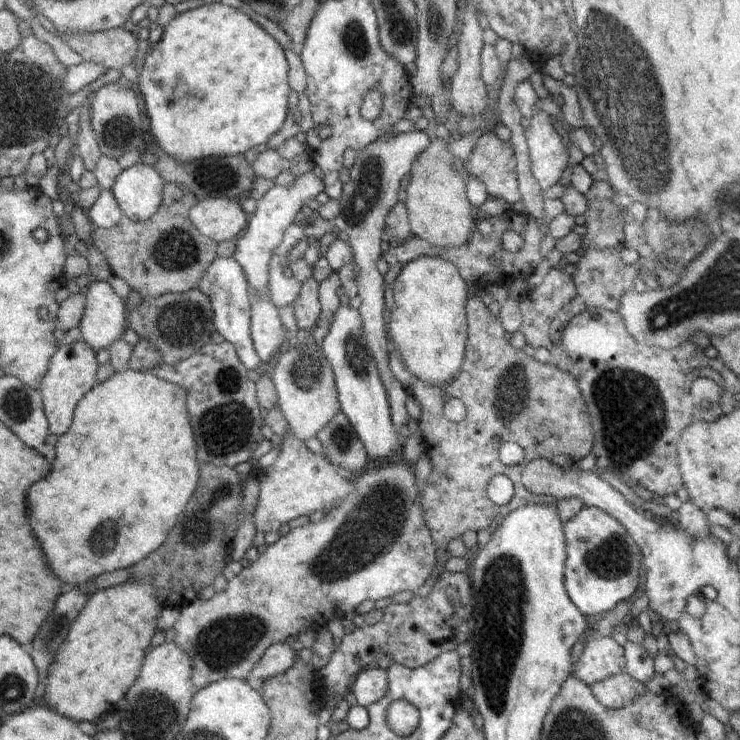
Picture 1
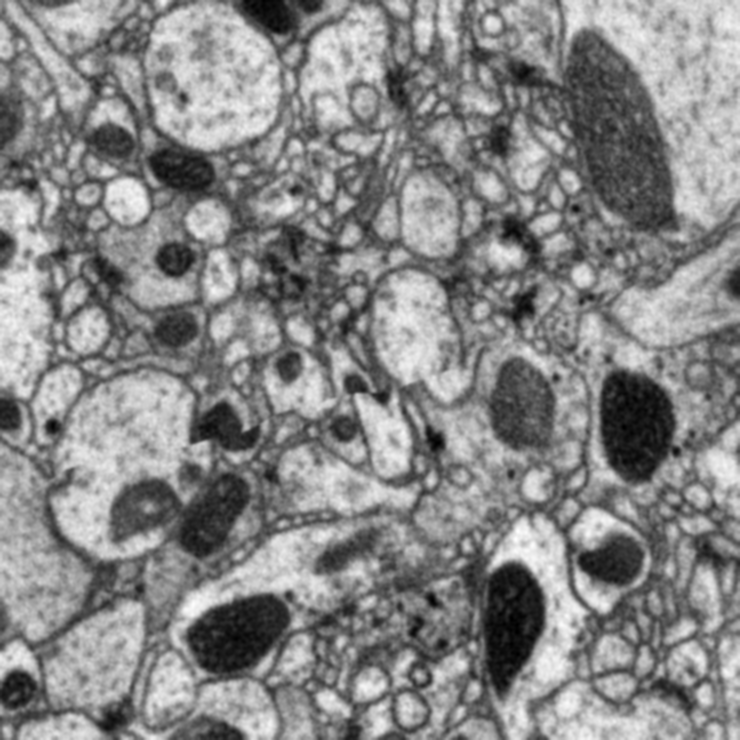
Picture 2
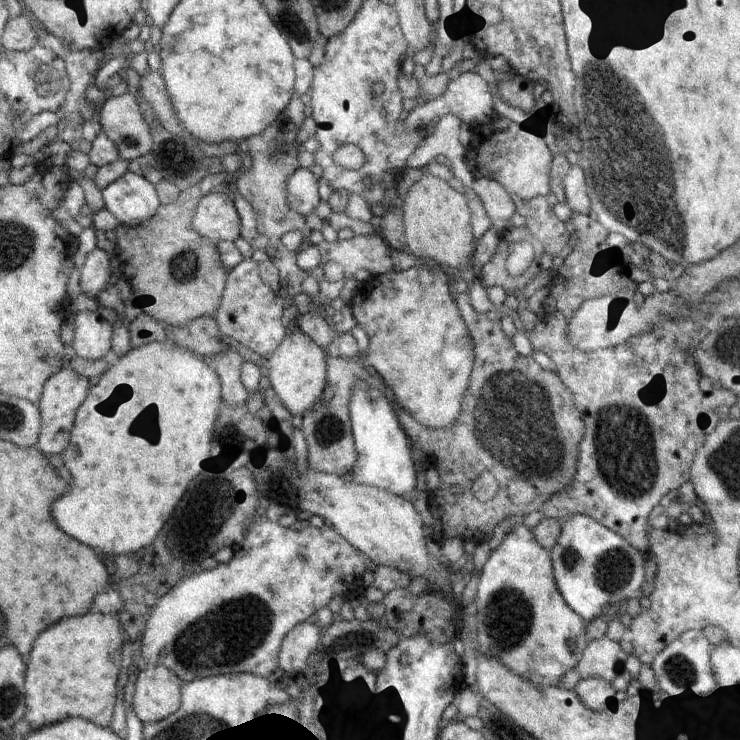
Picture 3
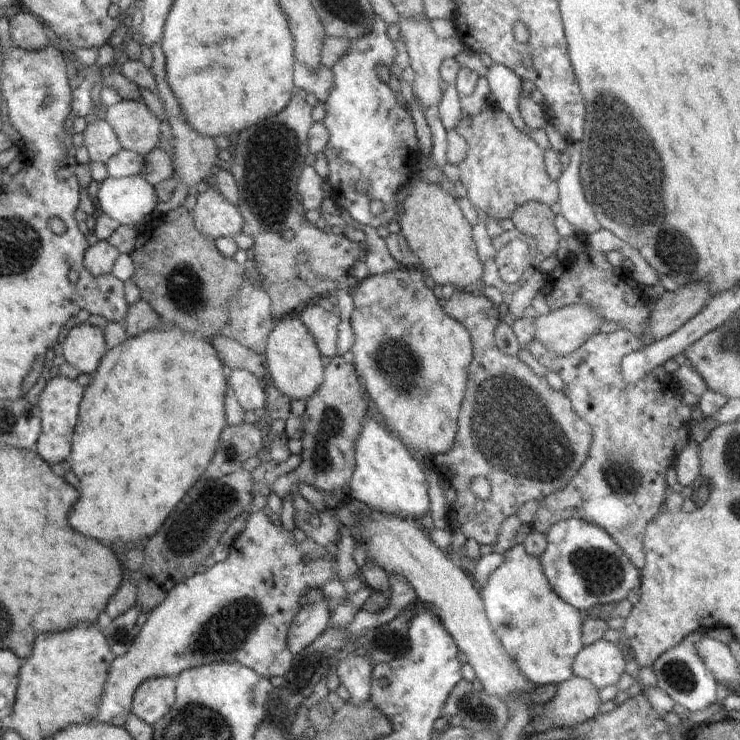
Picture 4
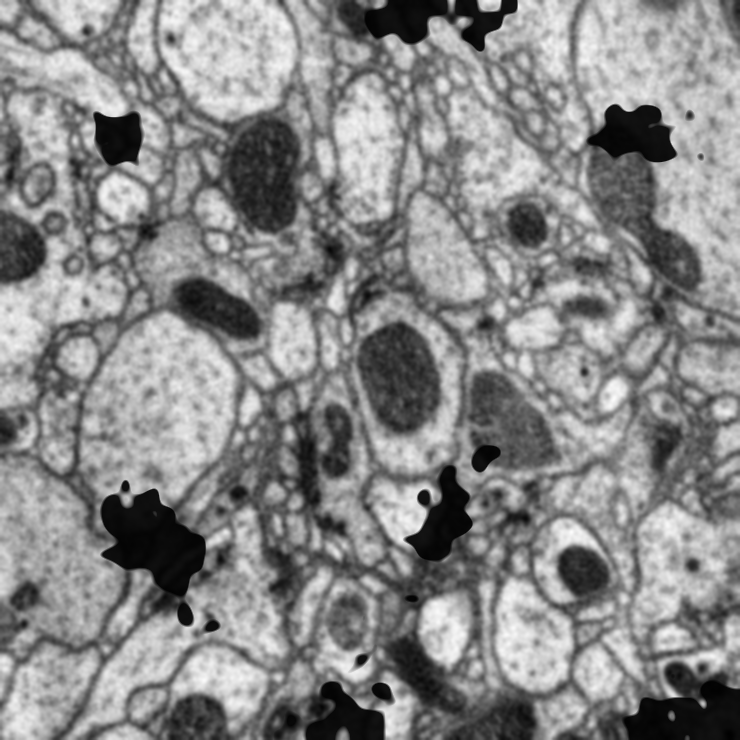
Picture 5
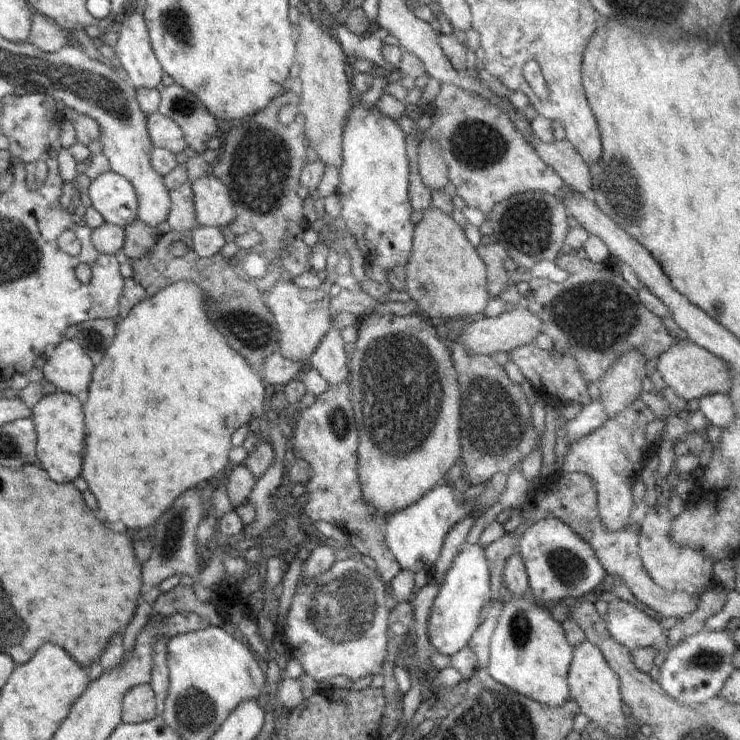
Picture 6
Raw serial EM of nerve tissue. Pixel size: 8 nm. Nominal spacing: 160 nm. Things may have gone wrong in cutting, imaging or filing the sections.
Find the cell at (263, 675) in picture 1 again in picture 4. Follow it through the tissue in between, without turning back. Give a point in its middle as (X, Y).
(312, 620)

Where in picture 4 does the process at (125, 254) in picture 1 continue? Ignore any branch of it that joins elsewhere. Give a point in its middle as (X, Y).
(181, 275)

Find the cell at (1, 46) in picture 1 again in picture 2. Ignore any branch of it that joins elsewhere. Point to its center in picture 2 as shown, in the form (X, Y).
(1, 46)

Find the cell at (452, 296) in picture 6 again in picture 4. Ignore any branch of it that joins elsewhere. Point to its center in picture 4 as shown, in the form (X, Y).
(432, 223)

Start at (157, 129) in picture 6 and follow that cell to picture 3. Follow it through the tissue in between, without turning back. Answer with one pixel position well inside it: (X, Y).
(123, 121)

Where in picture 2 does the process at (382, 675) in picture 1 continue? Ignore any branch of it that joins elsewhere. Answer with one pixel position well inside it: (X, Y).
(372, 683)

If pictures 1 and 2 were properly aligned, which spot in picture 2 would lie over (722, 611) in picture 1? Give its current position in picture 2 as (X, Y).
(731, 607)

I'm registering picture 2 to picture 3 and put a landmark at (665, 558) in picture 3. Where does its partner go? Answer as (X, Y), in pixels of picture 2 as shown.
(674, 554)

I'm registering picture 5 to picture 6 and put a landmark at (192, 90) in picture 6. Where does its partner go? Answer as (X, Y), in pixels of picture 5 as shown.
(192, 90)

